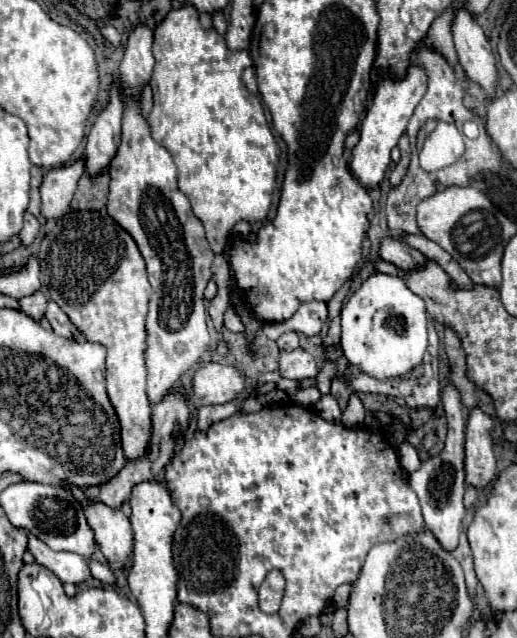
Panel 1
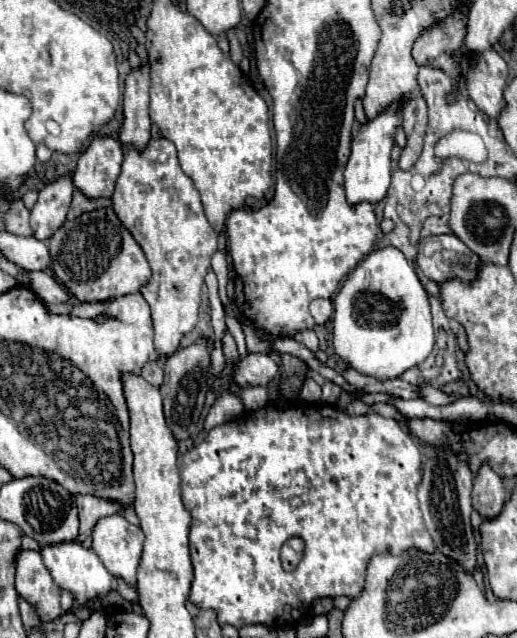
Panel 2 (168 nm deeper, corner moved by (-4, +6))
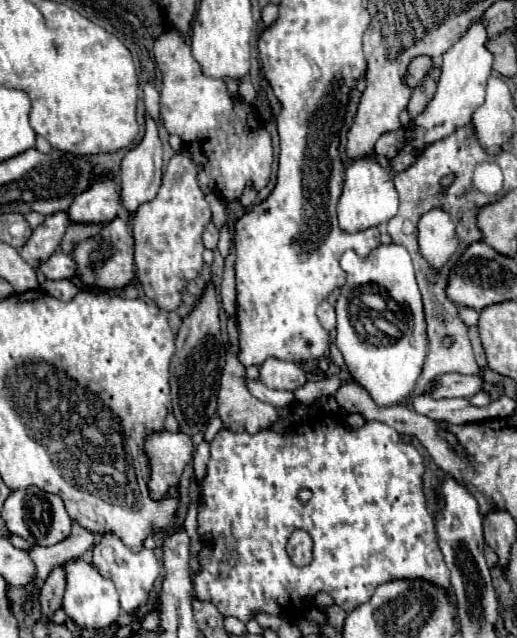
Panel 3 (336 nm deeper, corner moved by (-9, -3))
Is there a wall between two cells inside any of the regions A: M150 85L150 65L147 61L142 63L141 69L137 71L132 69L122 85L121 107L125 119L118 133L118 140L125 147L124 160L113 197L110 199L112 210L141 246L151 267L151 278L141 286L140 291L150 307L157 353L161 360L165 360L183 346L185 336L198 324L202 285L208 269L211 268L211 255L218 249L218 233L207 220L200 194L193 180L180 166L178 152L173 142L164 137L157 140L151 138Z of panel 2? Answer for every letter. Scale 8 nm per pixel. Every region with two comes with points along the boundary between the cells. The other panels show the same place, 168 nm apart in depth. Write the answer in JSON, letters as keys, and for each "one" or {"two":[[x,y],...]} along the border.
{"A":{"two":[[152,139],[140,151],[132,146],[125,148]]}}

